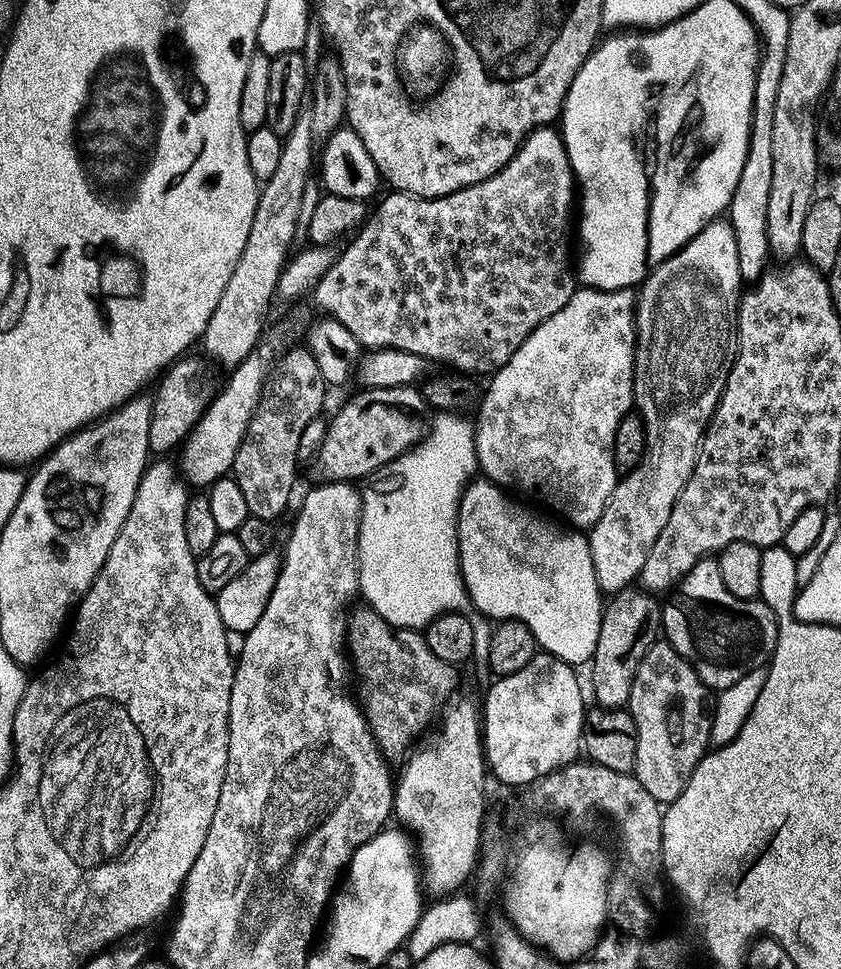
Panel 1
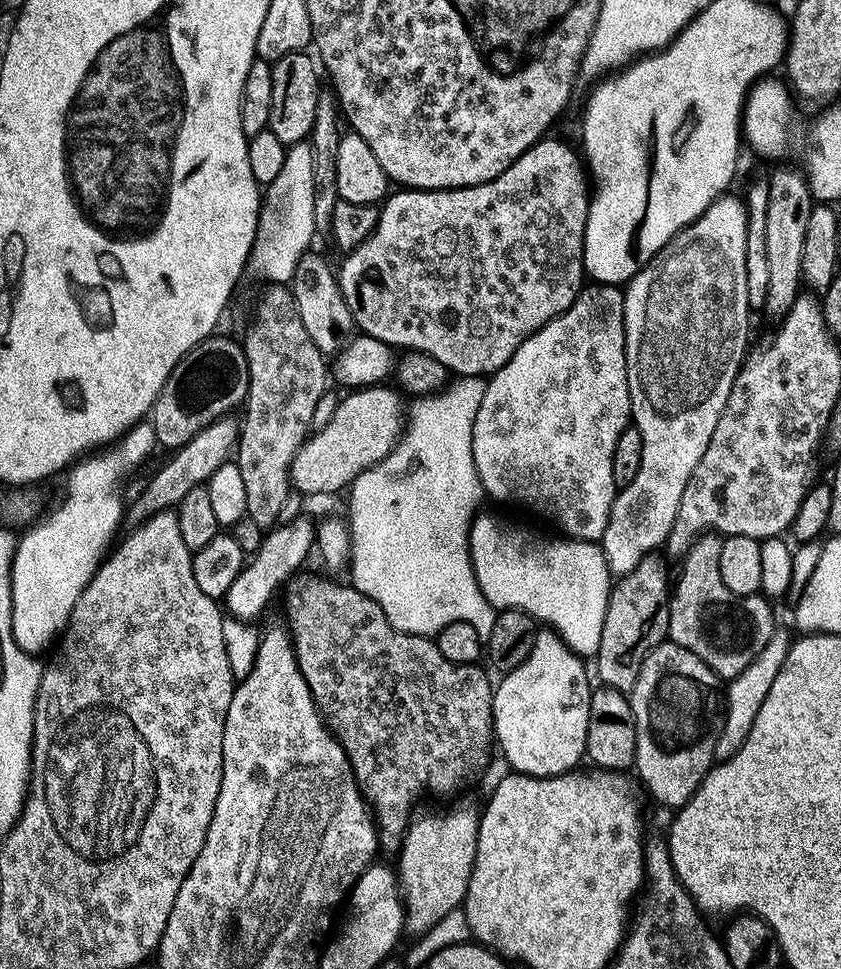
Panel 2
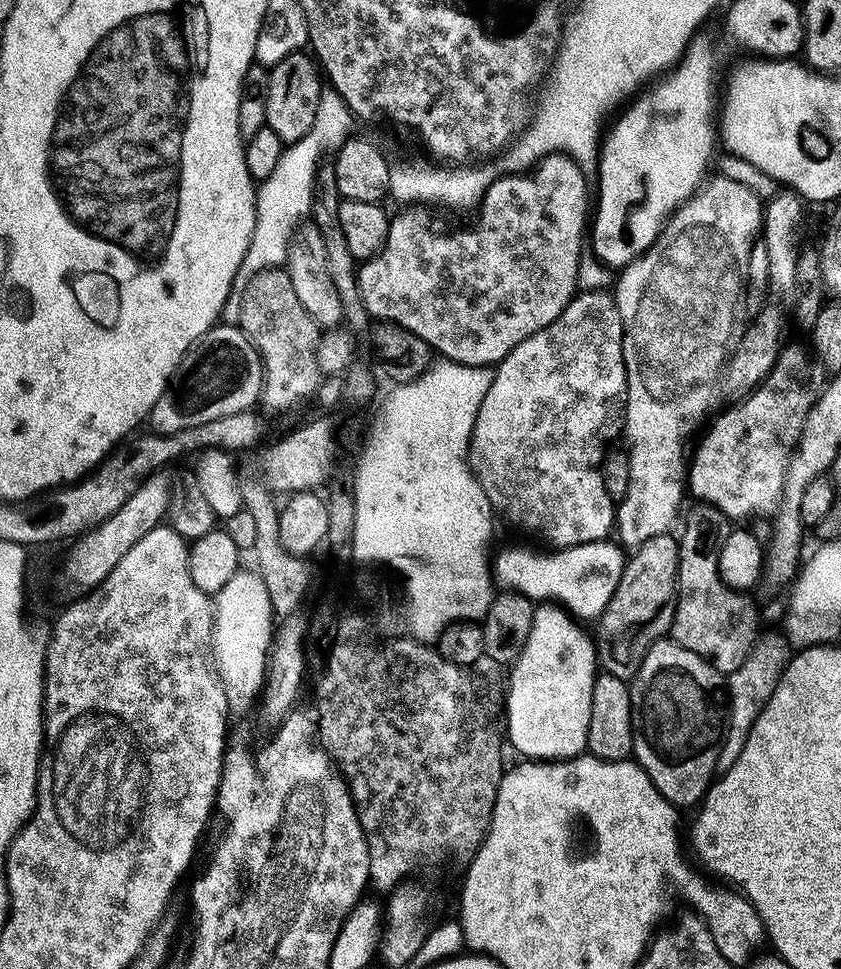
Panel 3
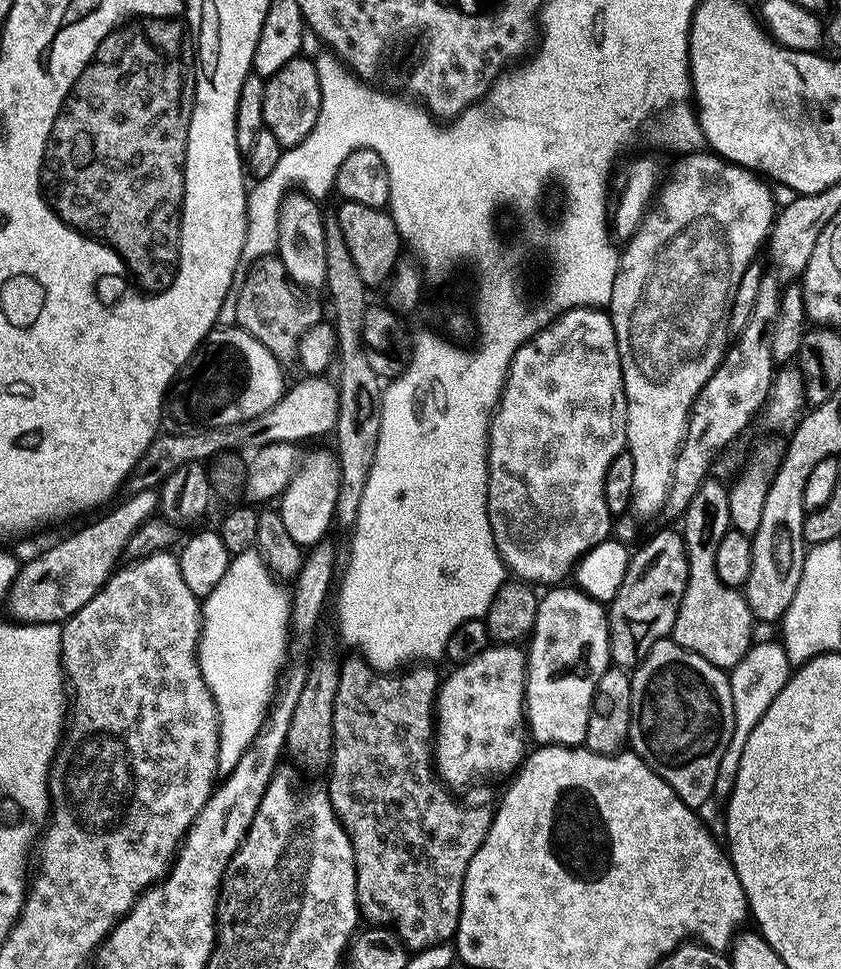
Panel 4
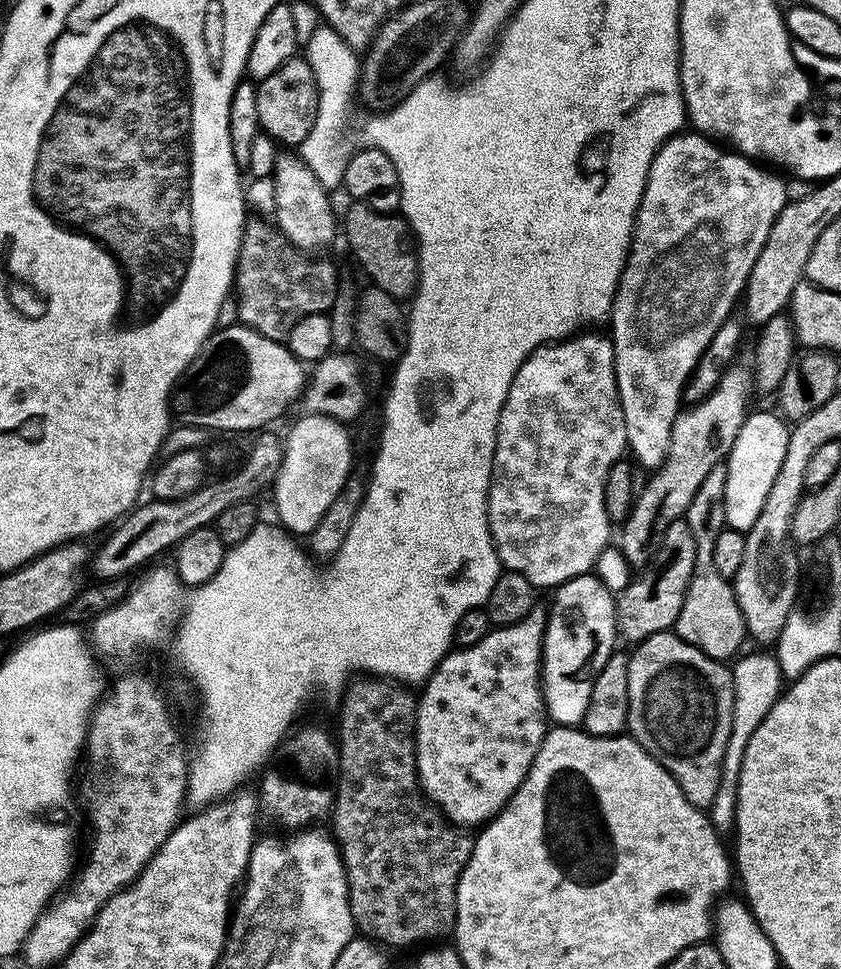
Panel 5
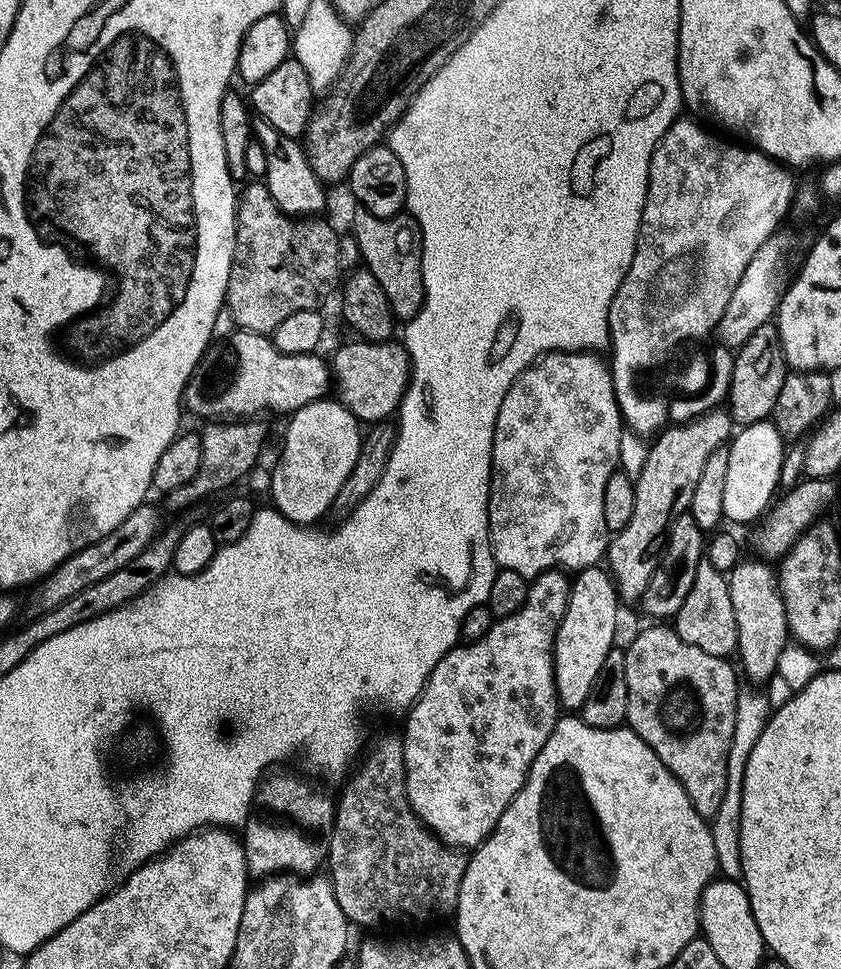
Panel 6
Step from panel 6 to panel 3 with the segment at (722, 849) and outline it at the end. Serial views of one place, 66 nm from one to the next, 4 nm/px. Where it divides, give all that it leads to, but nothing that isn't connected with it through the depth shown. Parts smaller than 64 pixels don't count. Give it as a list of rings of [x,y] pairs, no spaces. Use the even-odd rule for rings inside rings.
[[[765,631],[760,639],[756,641],[756,645],[750,650],[746,662],[742,662],[742,666],[738,666],[738,670],[734,670],[727,677],[728,733],[716,763],[717,769],[721,773],[728,772],[730,766],[734,766],[734,762],[738,762],[738,754],[742,754],[742,746],[746,746],[750,726],[754,726],[754,722],[758,718],[758,714],[762,714],[766,702],[770,702],[770,694],[774,694],[774,690],[784,673],[784,667],[788,665],[793,655],[794,649],[788,643],[788,638],[783,631]]]

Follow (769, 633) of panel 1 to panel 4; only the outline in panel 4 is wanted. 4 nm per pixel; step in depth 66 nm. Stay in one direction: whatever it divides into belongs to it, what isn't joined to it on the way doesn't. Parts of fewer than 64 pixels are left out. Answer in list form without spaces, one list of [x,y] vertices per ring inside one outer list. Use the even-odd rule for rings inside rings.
[[[709,478],[702,486],[698,486],[698,494],[694,494],[694,498],[690,498],[690,506],[684,511],[682,535],[688,555],[688,577],[686,578],[686,590],[682,594],[682,602],[678,606],[678,618],[674,618],[674,626],[670,633],[670,639],[675,644],[706,658],[706,662],[714,662],[714,666],[725,670],[730,670],[739,662],[746,654],[746,650],[751,648],[754,643],[754,637],[752,637],[754,617],[743,591],[726,586],[726,582],[722,582],[722,578],[718,578],[718,570],[714,566],[718,545],[722,543],[722,538],[732,527],[728,495],[727,487],[723,488],[715,478]]]

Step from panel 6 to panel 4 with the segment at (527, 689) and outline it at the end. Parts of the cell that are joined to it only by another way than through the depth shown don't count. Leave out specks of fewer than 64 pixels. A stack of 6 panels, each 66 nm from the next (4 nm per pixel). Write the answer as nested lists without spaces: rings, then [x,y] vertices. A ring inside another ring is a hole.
[[[492,642],[480,654],[474,654],[474,658],[455,665],[451,670],[453,672],[449,676],[441,679],[440,689],[436,692],[432,759],[437,776],[452,790],[468,788],[475,780],[484,780],[487,776],[511,777],[523,764],[526,755],[524,695],[528,658],[525,649],[516,642]]]

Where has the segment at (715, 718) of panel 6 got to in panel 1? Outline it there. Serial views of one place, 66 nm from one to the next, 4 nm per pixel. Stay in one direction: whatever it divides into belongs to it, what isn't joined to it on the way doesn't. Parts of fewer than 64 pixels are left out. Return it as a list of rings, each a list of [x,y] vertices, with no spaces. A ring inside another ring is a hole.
[[[657,642],[638,666],[626,708],[632,713],[638,734],[635,778],[646,786],[648,793],[654,794],[661,806],[672,804],[686,790],[690,774],[694,774],[698,762],[710,748],[709,689],[685,656],[678,655],[667,642]]]

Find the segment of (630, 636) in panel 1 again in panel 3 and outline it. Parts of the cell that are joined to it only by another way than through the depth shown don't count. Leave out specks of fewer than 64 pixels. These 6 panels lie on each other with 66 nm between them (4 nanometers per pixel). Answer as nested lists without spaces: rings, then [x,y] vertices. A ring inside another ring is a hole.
[[[672,534],[650,538],[650,542],[644,542],[627,557],[622,578],[618,578],[618,586],[598,621],[598,627],[600,627],[598,664],[603,671],[614,674],[614,678],[622,678],[630,682],[638,674],[650,646],[654,646],[656,640],[665,639],[669,635],[676,609],[679,557],[680,545],[677,537]]]

